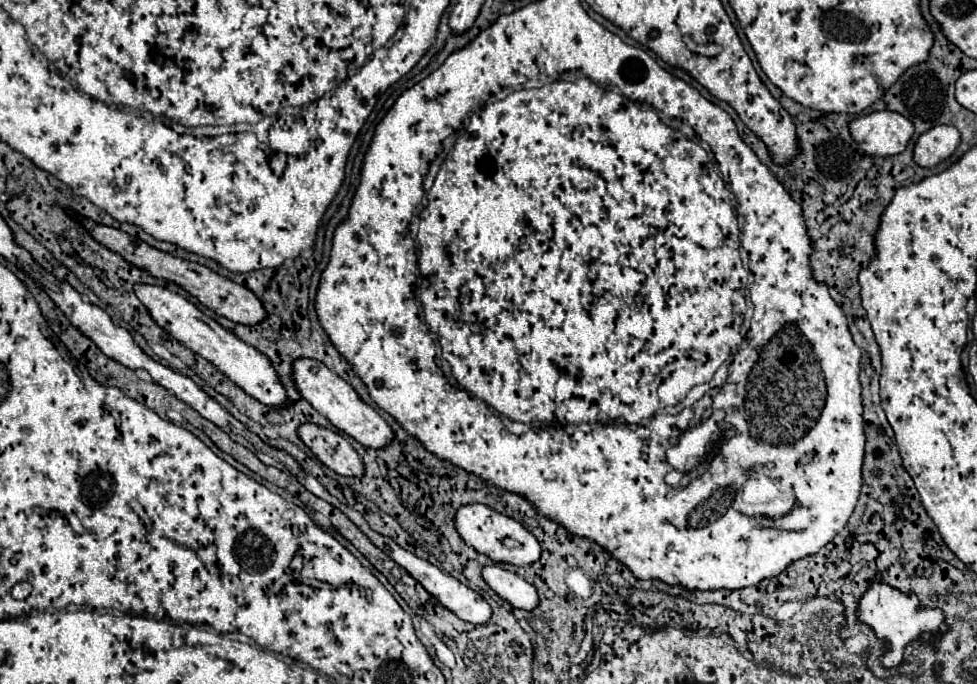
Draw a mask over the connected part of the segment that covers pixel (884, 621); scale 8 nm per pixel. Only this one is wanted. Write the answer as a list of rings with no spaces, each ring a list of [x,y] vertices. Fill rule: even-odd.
[[[873,579],[867,593],[859,601],[859,619],[875,629],[879,639],[887,639],[887,651],[881,657],[885,667],[893,667],[903,663],[903,649],[913,639],[929,639],[933,635],[941,635],[945,631],[943,615],[939,609],[921,609],[915,595],[903,595],[897,589]]]

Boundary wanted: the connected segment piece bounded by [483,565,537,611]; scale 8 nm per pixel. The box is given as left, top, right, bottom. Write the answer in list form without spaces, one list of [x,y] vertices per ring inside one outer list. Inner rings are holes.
[[[485,565],[483,567],[483,579],[485,583],[507,603],[519,609],[535,609],[537,607],[537,591],[533,585],[529,585],[525,579],[515,575],[513,571],[507,571],[499,565]]]

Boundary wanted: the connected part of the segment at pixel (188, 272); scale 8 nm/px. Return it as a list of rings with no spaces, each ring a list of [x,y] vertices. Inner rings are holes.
[[[81,219],[81,223],[85,225],[85,229],[101,245],[109,247],[111,251],[117,251],[129,263],[149,271],[153,277],[167,279],[167,281],[173,281],[173,283],[181,285],[185,291],[189,291],[193,297],[197,297],[205,307],[213,309],[217,315],[223,315],[223,317],[227,317],[227,319],[231,319],[235,323],[243,323],[243,325],[249,325],[249,327],[255,327],[255,323],[263,323],[263,319],[267,319],[267,311],[265,311],[263,303],[259,303],[259,299],[257,299],[257,295],[253,291],[247,291],[247,287],[243,287],[243,285],[231,283],[229,279],[217,275],[209,267],[193,263],[193,261],[185,261],[185,259],[179,259],[179,257],[173,257],[173,255],[167,255],[167,253],[157,251],[157,249],[153,249],[153,247],[149,247],[145,243],[131,243],[131,235],[127,235],[127,233],[123,233],[119,229],[97,225],[97,223],[89,221],[89,219]]]

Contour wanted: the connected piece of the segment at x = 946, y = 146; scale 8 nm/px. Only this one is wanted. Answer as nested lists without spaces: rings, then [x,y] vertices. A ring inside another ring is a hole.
[[[937,125],[923,133],[915,145],[913,159],[919,167],[933,167],[949,159],[959,145],[959,131],[951,125]]]

